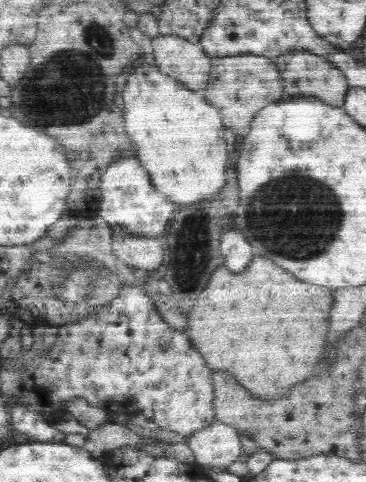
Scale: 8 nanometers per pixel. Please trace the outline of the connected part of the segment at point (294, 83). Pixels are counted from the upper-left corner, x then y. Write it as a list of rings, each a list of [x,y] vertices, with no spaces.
[[[286,52],[271,58],[281,73],[286,97],[314,97],[331,106],[343,107],[344,97],[350,89],[346,77],[329,61],[312,52]]]

